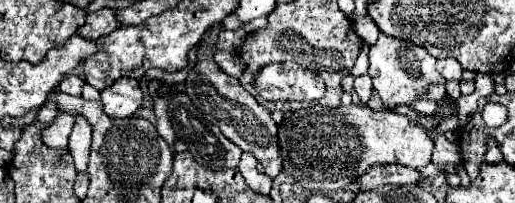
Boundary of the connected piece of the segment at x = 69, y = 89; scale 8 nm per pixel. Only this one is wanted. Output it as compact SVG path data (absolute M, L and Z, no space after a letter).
M66 75L60 85L58 85L64 93L70 93L70 95L80 95L82 93L82 87L84 87L84 79L76 77L76 75Z

